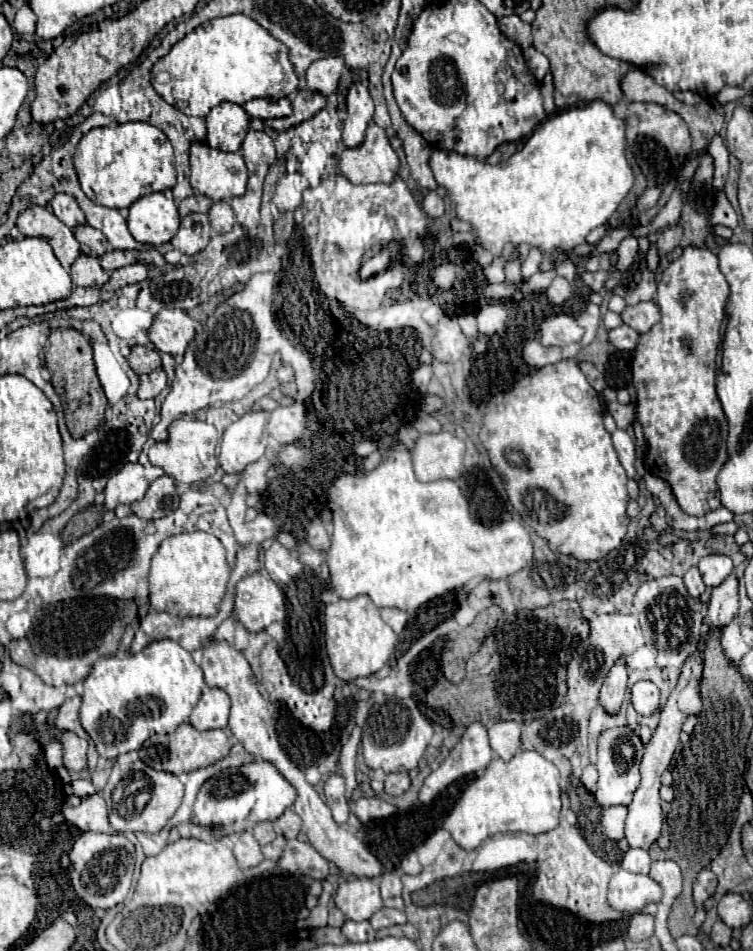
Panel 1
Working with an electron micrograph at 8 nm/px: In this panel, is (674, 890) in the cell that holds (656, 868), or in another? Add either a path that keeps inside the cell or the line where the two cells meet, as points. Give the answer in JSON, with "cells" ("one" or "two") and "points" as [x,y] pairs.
{"cells":"one","points":[[666,878]]}

